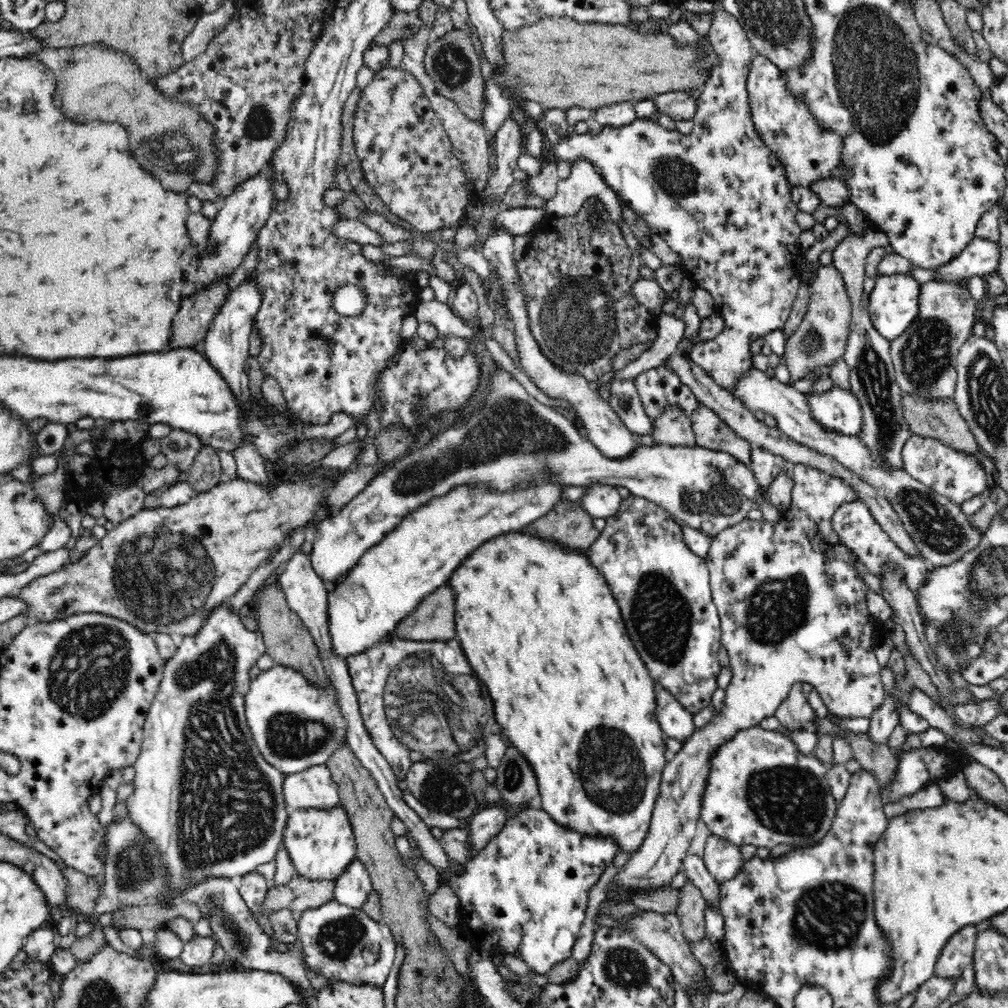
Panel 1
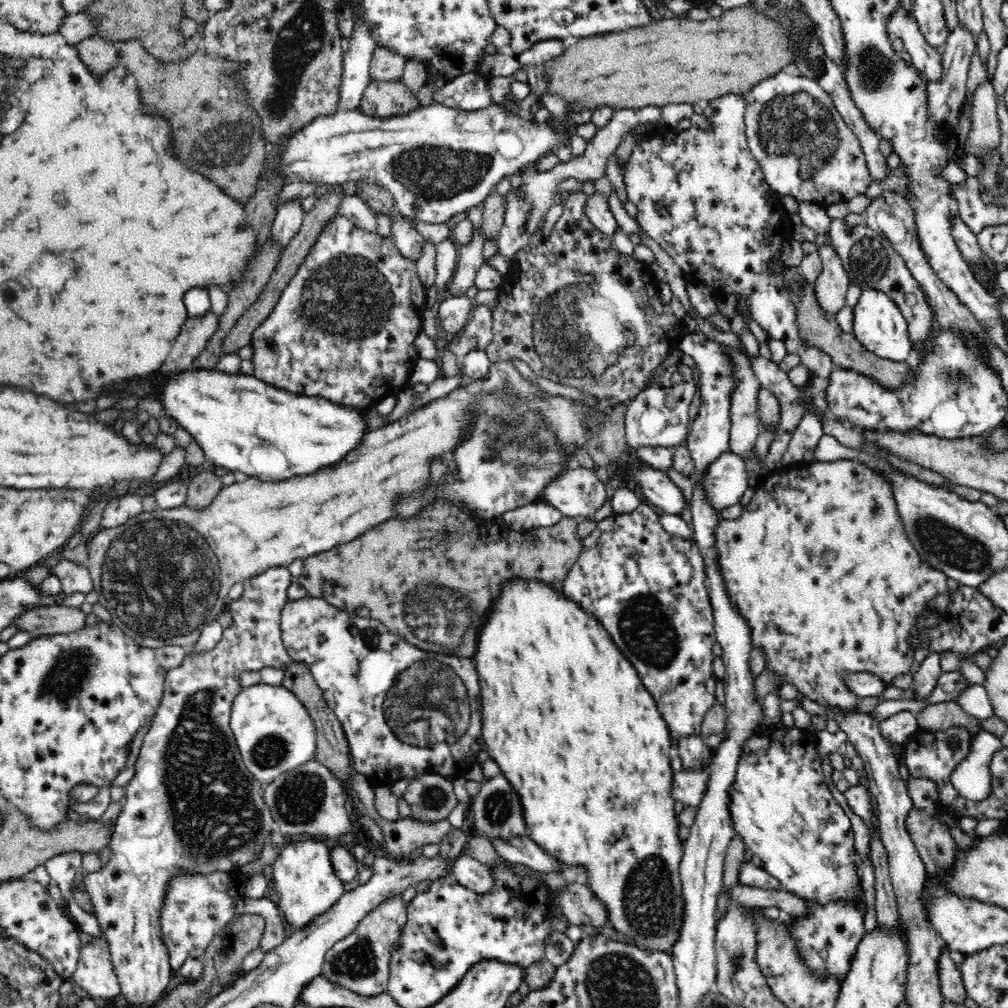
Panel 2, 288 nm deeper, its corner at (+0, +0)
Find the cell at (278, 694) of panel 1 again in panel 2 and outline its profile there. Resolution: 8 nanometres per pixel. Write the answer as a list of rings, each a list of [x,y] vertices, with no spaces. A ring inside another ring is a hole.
[[[260,682],[256,686],[244,688],[234,700],[230,726],[236,734],[236,742],[248,770],[264,786],[274,782],[280,774],[292,772],[306,762],[316,760],[318,734],[314,720],[302,700],[284,684],[274,686]]]

